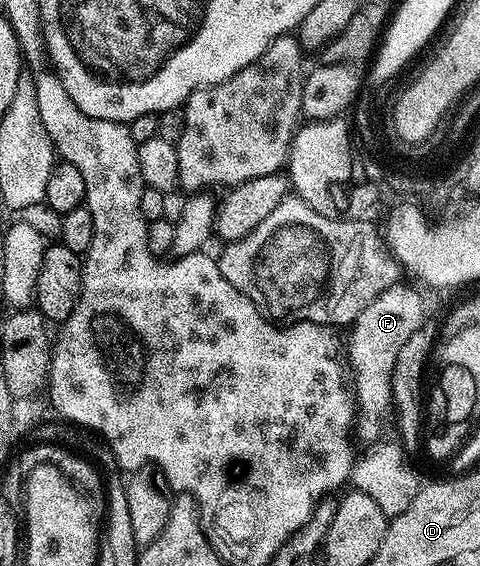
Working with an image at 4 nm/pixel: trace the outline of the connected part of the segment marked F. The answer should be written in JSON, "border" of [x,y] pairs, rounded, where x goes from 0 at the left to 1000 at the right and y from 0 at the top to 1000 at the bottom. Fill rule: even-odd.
{"border":[[[829,498],[813,505],[806,512],[798,512],[798,519],[790,519],[790,527],[781,527],[781,534],[773,534],[773,541],[765,541],[765,548],[756,548],[756,555],[748,555],[748,562],[735,567],[727,594],[727,608],[723,601],[723,643],[735,648],[735,664],[731,657],[731,686],[740,694],[740,763],[752,770],[785,770],[796,769],[792,749],[802,740],[813,740],[815,723],[821,719],[817,696],[817,654],[823,652],[823,636],[829,631],[831,618],[848,606],[848,597],[873,583],[877,571],[888,564],[885,537],[877,532],[877,523],[860,509],[850,509],[844,498]]]}

